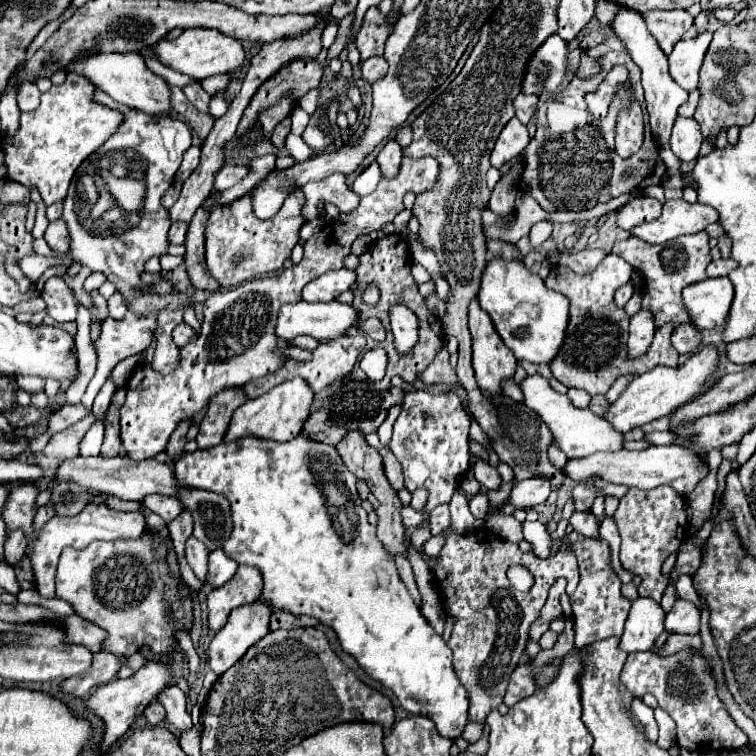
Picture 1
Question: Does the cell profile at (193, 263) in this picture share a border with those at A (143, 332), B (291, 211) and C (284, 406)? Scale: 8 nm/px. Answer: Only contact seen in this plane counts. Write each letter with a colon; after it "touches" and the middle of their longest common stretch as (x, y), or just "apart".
A: apart
B: touches (204, 248)
C: apart

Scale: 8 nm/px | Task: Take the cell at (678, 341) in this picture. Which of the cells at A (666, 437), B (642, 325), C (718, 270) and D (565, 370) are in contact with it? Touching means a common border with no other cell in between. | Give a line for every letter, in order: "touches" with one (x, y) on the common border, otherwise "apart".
A: apart
B: apart
C: apart
D: touches (671, 343)

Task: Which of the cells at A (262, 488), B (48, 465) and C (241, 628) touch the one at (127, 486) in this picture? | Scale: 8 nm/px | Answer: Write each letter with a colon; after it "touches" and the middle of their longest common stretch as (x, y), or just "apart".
A: touches (174, 476)
B: touches (60, 462)
C: apart

